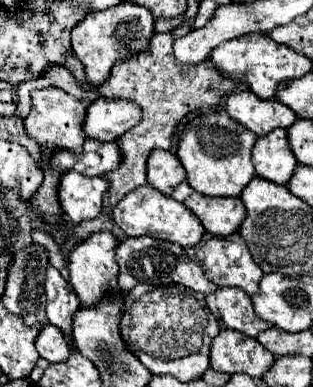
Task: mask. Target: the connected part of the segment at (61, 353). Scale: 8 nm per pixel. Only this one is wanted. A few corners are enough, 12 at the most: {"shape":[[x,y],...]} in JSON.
{"shape":[[45,325],[35,339],[35,347],[49,363],[69,357],[63,333]]}

